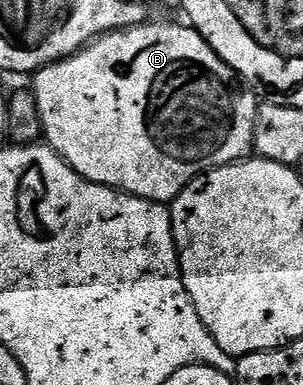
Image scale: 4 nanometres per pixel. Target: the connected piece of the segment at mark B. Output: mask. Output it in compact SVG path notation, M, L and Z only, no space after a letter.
M147 21L141 23L139 27L129 27L127 31L109 31L83 47L81 51L77 51L75 55L69 55L66 59L61 59L59 63L49 63L47 67L33 72L32 94L42 122L42 135L50 148L77 175L83 175L85 179L93 183L102 183L105 187L112 187L115 191L125 191L128 195L169 205L197 175L203 175L205 171L212 171L215 167L226 167L230 163L237 163L251 154L254 146L254 126L260 106L259 96L243 86L233 69L210 48L206 38L193 25L182 23Z

